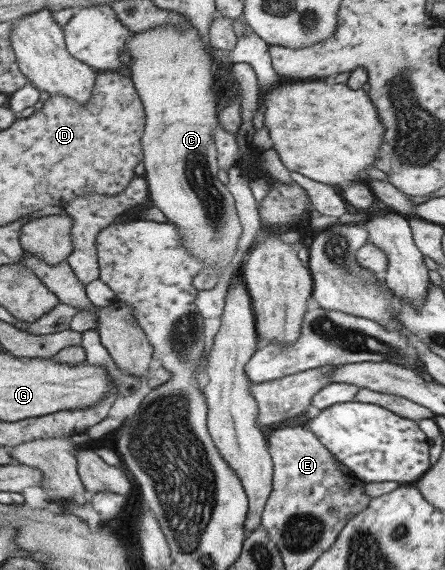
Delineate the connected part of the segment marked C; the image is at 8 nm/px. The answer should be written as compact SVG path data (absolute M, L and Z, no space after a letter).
M162 24L158 27L151 27L147 30L142 30L141 32L133 32L133 36L130 36L128 40L125 41L126 53L132 61L128 63L127 74L131 79L133 88L136 90L138 99L142 104L145 124L143 125L143 132L141 138L139 139L141 145L142 165L144 166L144 179L148 190L148 202L156 206L166 217L166 221L175 225L175 228L179 231L179 240L183 241L185 248L189 251L191 256L194 256L197 260L200 260L204 265L217 266L216 271L218 271L219 277L217 277L219 283L224 283L227 285L227 281L234 275L238 274L238 265L235 263L235 249L237 246L238 236L240 231L240 222L238 221L235 212L235 203L232 195L229 193L225 185L223 185L216 178L217 167L217 151L212 139L212 131L214 131L214 125L216 125L216 105L219 100L219 95L214 89L214 82L216 80L216 75L219 71L212 72L212 65L216 64L213 60L213 50L211 47L206 47L202 44L200 40L200 34L197 32L196 28L188 28L187 30L174 29L170 24Z

